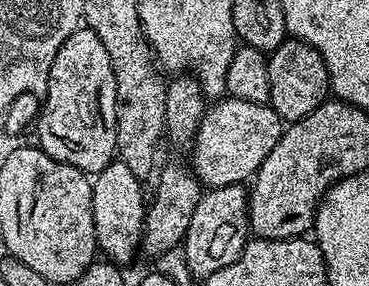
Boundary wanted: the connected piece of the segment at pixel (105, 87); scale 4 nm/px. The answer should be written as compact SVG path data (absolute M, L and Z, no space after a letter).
M79 26L60 46L56 58L52 62L52 70L48 78L48 86L41 101L41 111L36 119L38 126L37 147L56 158L56 162L64 162L68 166L76 166L76 170L87 174L97 174L116 159L118 143L116 142L116 110L118 95L116 94L116 78L112 74L112 62L108 58L108 50L104 50L104 42L96 38L91 28Z

